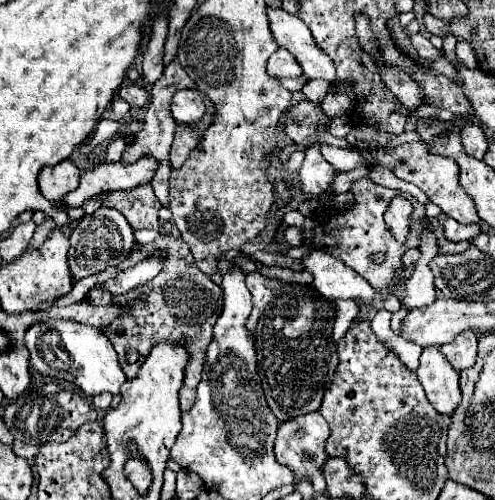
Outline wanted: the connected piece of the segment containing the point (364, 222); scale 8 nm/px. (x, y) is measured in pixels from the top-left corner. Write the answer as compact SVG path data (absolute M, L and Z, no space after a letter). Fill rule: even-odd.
M363 178L363 180L357 180L353 182L351 186L351 192L355 194L355 204L349 212L345 214L331 214L329 210L323 210L317 218L319 226L315 230L315 236L313 236L313 246L315 250L323 250L323 252L329 252L331 256L343 260L347 266L351 266L357 274L361 274L369 284L373 284L373 288L387 296L391 290L393 290L393 280L395 280L395 272L403 266L401 264L401 256L405 250L409 248L415 248L417 246L417 234L423 226L423 218L425 216L425 206L421 202L417 202L411 194L407 192L401 192L401 190L391 190L391 188L385 188L385 186L379 186L375 182L371 182L369 178ZM393 196L405 196L411 204L413 204L414 212L412 214L412 221L409 226L409 234L407 234L407 240L405 242L397 242L393 238L393 234L389 232L389 226L385 224L383 220L383 214L389 206L389 202L393 200ZM375 252L383 252L387 256L387 260L383 264L373 264L371 262L371 254Z

